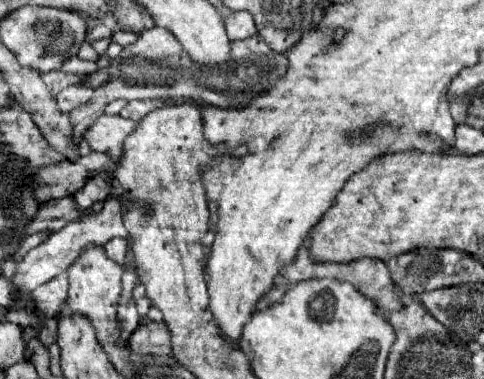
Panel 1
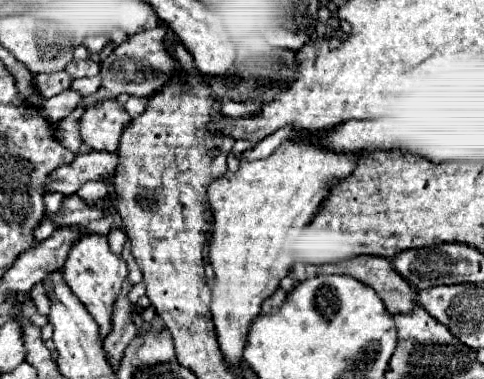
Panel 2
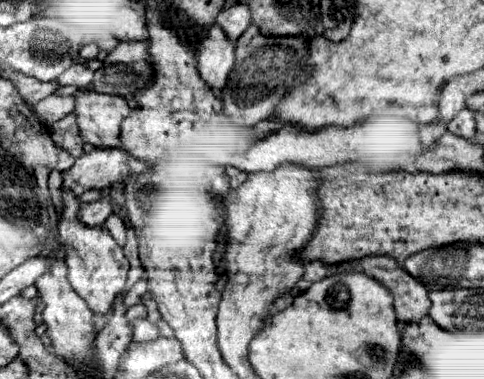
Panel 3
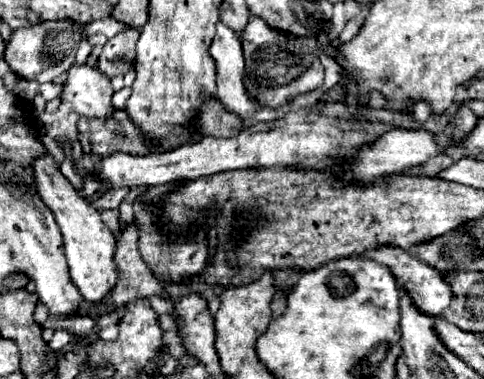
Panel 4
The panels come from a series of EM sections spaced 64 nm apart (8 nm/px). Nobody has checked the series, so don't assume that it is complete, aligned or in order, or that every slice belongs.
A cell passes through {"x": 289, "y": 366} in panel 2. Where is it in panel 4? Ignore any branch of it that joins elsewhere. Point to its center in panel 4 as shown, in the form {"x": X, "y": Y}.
{"x": 338, "y": 339}

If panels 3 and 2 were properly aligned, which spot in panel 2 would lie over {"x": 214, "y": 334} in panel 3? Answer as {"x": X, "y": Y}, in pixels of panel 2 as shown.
{"x": 211, "y": 337}

